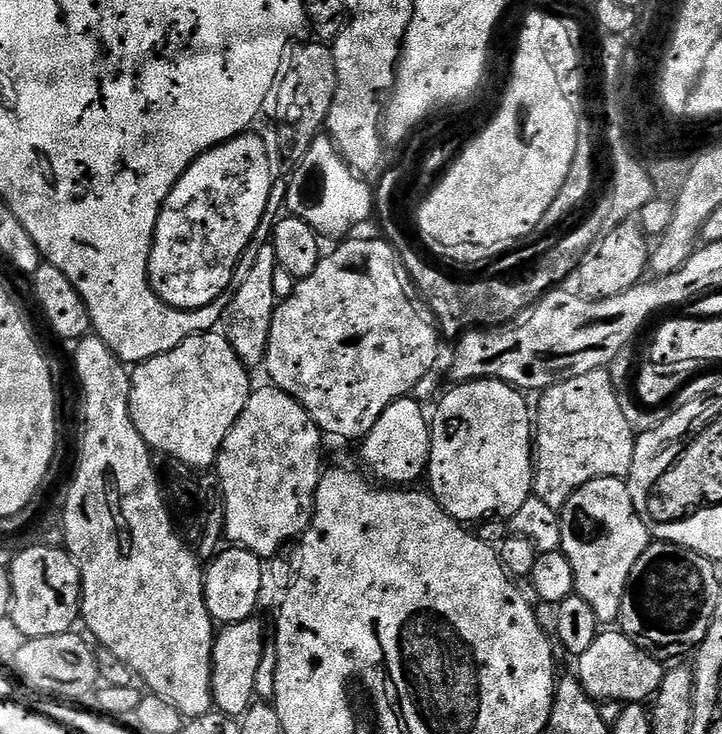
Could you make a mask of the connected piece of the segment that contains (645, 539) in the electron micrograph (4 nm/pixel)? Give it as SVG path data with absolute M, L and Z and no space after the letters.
M611 476L610 478L598 478L590 481L586 486L582 486L576 493L566 502L566 506L559 509L561 522L561 544L559 551L563 552L564 557L570 562L570 570L574 570L574 582L576 583L575 595L586 598L586 603L594 609L594 614L600 619L601 625L612 626L619 621L620 611L622 610L622 598L626 594L626 582L630 578L630 570L634 570L634 562L638 562L638 558L642 558L642 550L646 550L650 543L648 535L648 527L642 522L642 518L638 518L638 514L634 510L634 502L630 498L630 490L627 483L623 479Z

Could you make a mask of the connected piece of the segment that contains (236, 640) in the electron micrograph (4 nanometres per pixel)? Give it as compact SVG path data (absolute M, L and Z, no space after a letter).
M253 618L223 625L212 645L212 698L215 707L226 716L243 717L254 702L254 678L257 677L266 641L264 628L258 621Z

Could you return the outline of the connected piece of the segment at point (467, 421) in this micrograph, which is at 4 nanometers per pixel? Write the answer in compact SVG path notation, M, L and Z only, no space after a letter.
M469 380L467 382L457 383L456 388L452 388L448 393L445 391L439 397L440 405L436 408L436 413L431 413L430 427L432 429L432 445L428 455L428 470L426 473L427 487L431 495L435 496L437 502L444 507L447 516L453 520L469 522L468 520L480 520L483 516L504 516L511 518L516 515L518 510L522 509L522 504L527 502L533 495L532 491L532 470L534 467L534 412L524 399L525 393L519 388L512 388L509 384L503 384L501 380Z

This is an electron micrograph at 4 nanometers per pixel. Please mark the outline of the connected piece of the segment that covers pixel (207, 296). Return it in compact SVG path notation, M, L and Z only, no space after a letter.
M254 132L236 136L204 152L184 172L160 207L148 260L148 280L160 300L174 309L192 311L217 303L229 286L246 248L253 240L268 208L274 177L264 139Z

